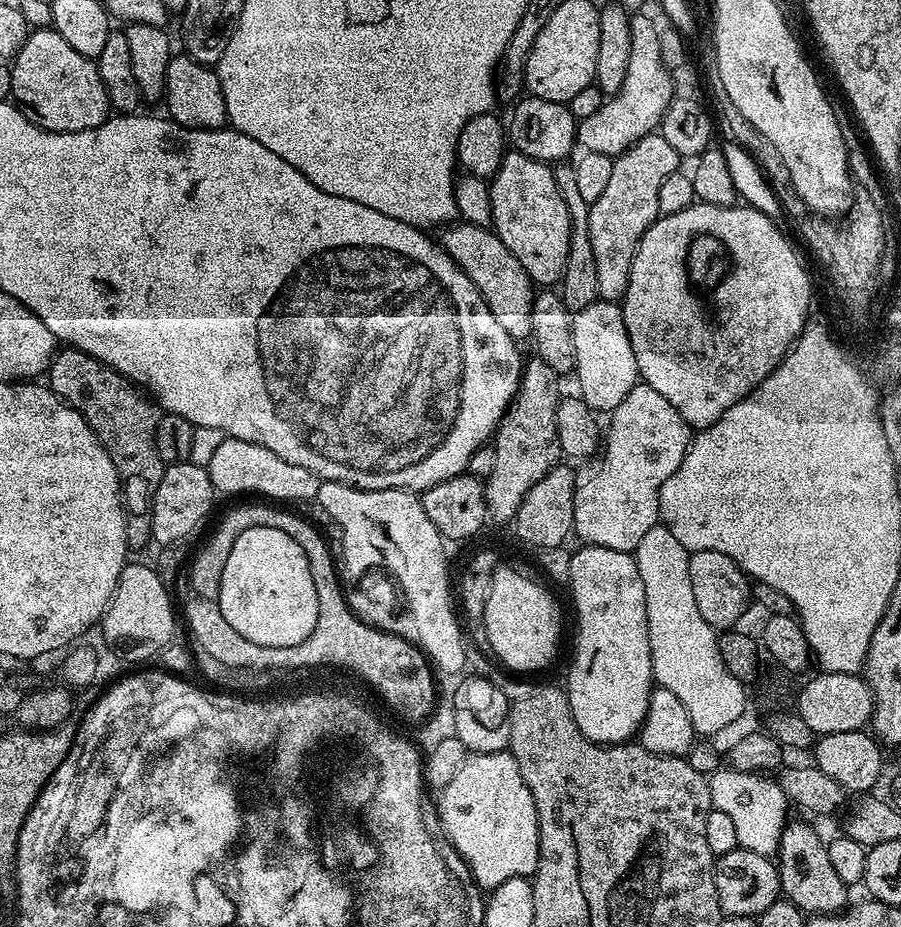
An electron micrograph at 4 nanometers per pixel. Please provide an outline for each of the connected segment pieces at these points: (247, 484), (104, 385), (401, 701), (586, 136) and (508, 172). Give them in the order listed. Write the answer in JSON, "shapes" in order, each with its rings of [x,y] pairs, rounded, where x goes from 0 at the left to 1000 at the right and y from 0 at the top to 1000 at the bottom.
{"shapes":[[[[250,472],[246,481],[242,481],[238,494],[233,494],[230,507],[236,528],[241,532],[285,531],[289,534],[285,536],[296,537],[302,542],[315,542],[311,539],[350,540],[351,530],[356,523],[356,519],[344,507],[335,507],[335,503],[313,498],[313,494],[309,494],[309,490],[295,485],[295,481],[256,472]]],[[[79,373],[63,379],[58,385],[51,414],[71,435],[91,447],[100,464],[104,464],[109,477],[113,477],[118,490],[122,490],[135,523],[140,585],[147,593],[163,591],[170,586],[169,534],[173,532],[175,520],[180,520],[184,504],[180,494],[175,494],[173,480],[173,461],[180,448],[179,441],[142,407]]],[[[271,542],[271,552],[262,552],[257,547],[250,551],[250,557],[245,559],[244,566],[236,572],[235,579],[219,595],[215,595],[215,601],[212,603],[218,608],[214,618],[214,630],[218,630],[218,634],[226,635],[231,640],[231,634],[235,634],[235,621],[240,621],[240,617],[246,617],[244,608],[251,608],[249,600],[255,602],[255,593],[260,589],[264,576],[269,576],[269,572],[277,572],[282,567],[294,567],[294,565],[311,565],[311,571],[324,570],[324,574],[329,574],[329,578],[333,578],[331,589],[335,589],[335,593],[340,598],[340,606],[344,611],[344,619],[349,624],[349,636],[353,636],[353,671],[349,675],[344,688],[331,693],[331,697],[309,697],[307,699],[287,697],[287,699],[284,699],[284,712],[269,712],[269,714],[280,714],[280,721],[295,723],[300,726],[305,726],[306,721],[355,721],[358,716],[365,716],[368,721],[383,721],[384,724],[401,729],[446,776],[462,777],[461,779],[474,777],[486,758],[484,738],[479,735],[482,722],[475,709],[466,702],[456,689],[453,689],[454,691],[447,690],[446,687],[438,686],[435,680],[413,677],[411,674],[401,671],[392,662],[388,653],[386,653],[383,635],[377,635],[378,618],[368,604],[364,586],[345,563],[339,560],[336,556],[331,557],[324,550],[321,551],[319,557],[306,557],[306,546],[299,546],[293,542],[284,543],[289,544]]],[[[714,15],[703,16],[699,20],[699,71],[695,88],[690,97],[683,104],[674,105],[669,114],[655,123],[655,127],[640,133],[640,156],[661,168],[683,170],[704,157],[704,153],[725,146],[748,107],[746,82],[747,79],[735,67],[735,54],[730,54],[730,32],[726,32],[726,24]]],[[[572,162],[560,163],[557,175],[553,179],[553,183],[544,192],[542,204],[544,205],[544,222],[546,223],[546,246],[548,247],[550,255],[557,257],[562,270],[566,270],[566,274],[570,274],[570,278],[575,278],[575,283],[579,283],[584,296],[592,304],[599,309],[616,307],[618,303],[625,299],[626,292],[628,291],[628,274],[633,274],[633,257],[635,254],[633,252],[633,231],[630,230],[628,218],[624,218],[624,209],[617,200],[617,187],[614,178],[603,173],[594,173],[593,170],[588,170],[584,166],[579,166]]]]}

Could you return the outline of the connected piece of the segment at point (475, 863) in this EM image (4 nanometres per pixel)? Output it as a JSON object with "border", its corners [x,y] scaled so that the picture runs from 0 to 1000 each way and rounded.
{"border":[[[529,811],[521,814],[508,835],[499,846],[486,854],[488,861],[488,889],[497,901],[506,919],[519,931],[524,945],[538,960],[553,957],[566,947],[595,944],[599,924],[599,888],[595,877],[595,866],[570,822],[567,811]]]}

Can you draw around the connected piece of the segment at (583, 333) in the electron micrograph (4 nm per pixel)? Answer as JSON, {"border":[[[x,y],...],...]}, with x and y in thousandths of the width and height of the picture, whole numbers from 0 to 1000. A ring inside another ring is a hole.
{"border":[[[664,323],[639,337],[635,344],[637,356],[637,406],[642,408],[643,426],[657,442],[678,446],[709,411],[707,387],[699,372],[691,331],[683,325]]]}

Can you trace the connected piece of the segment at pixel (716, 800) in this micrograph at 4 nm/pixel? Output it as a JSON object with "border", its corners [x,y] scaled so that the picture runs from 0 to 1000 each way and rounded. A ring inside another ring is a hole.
{"border":[[[800,831],[790,834],[786,847],[790,858],[790,871],[801,874],[815,887],[819,895],[821,914],[837,917],[837,921],[857,926],[866,918],[866,905],[876,883],[877,864],[860,840],[849,839],[838,833]]]}

